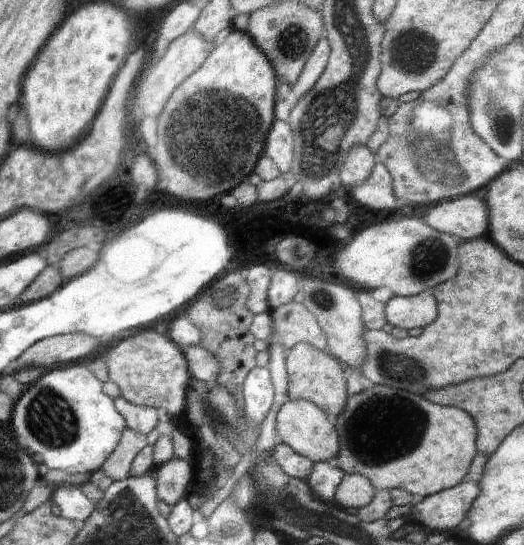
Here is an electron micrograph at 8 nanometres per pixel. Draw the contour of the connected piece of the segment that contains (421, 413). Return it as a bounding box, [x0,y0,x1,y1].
[334,384,478,499]

